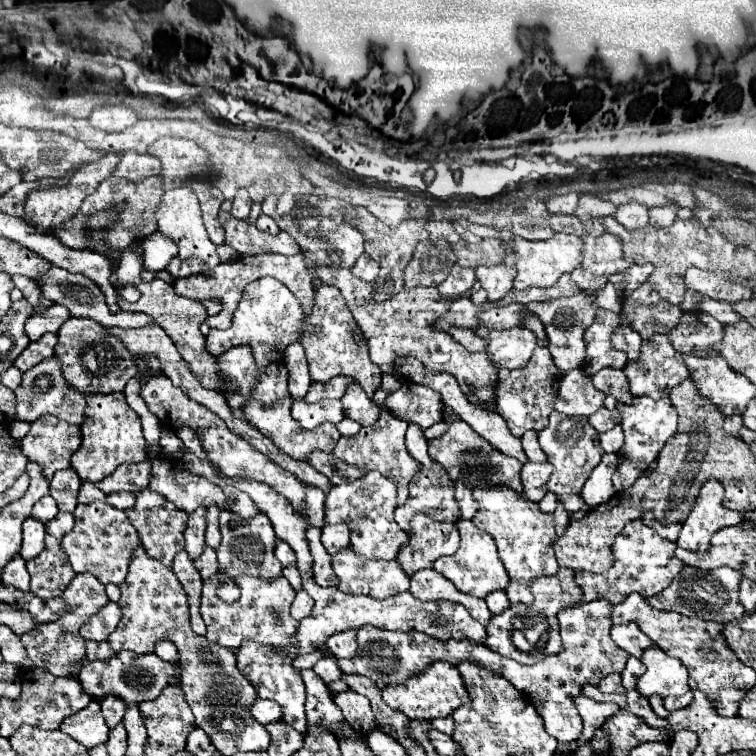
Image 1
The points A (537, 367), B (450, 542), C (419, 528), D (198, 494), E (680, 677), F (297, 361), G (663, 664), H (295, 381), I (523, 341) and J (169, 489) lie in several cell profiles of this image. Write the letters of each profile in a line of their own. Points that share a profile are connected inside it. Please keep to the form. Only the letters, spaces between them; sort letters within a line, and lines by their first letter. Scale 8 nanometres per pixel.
A
B C
D J
E G
F H
I

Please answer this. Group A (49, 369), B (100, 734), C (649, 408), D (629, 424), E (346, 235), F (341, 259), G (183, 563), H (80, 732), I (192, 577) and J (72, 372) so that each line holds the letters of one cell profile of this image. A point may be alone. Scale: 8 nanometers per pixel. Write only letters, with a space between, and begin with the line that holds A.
A
B H
C D
E F
G I
J

